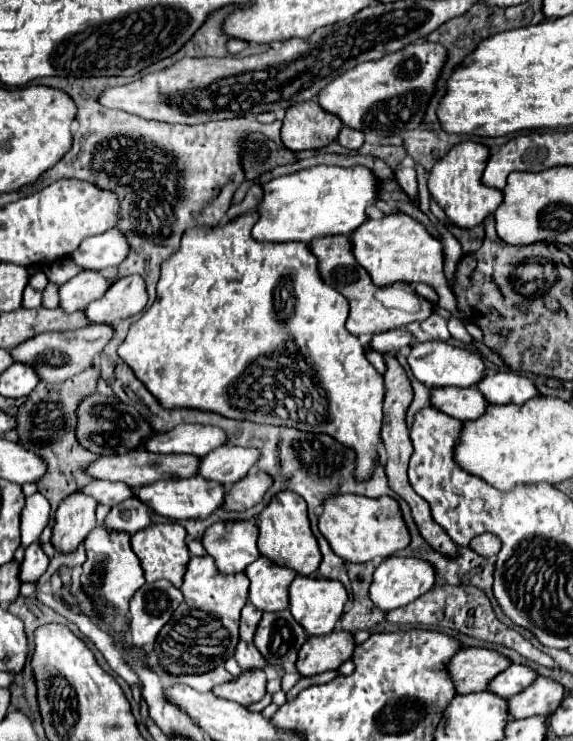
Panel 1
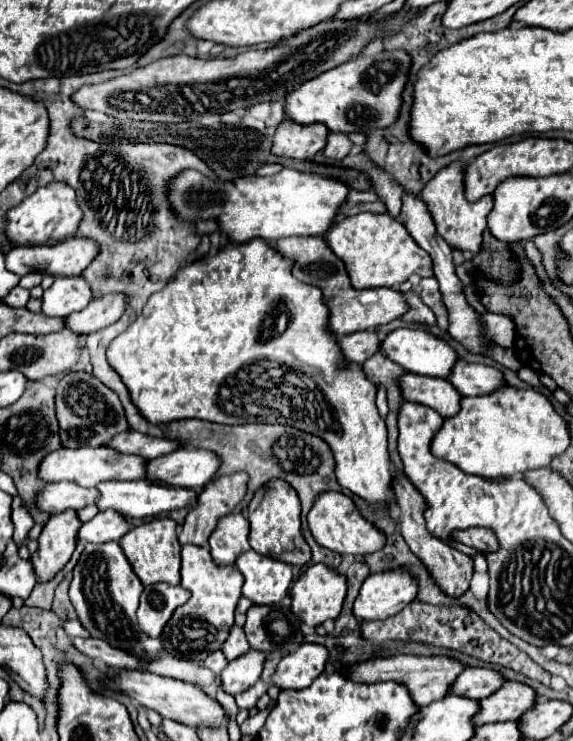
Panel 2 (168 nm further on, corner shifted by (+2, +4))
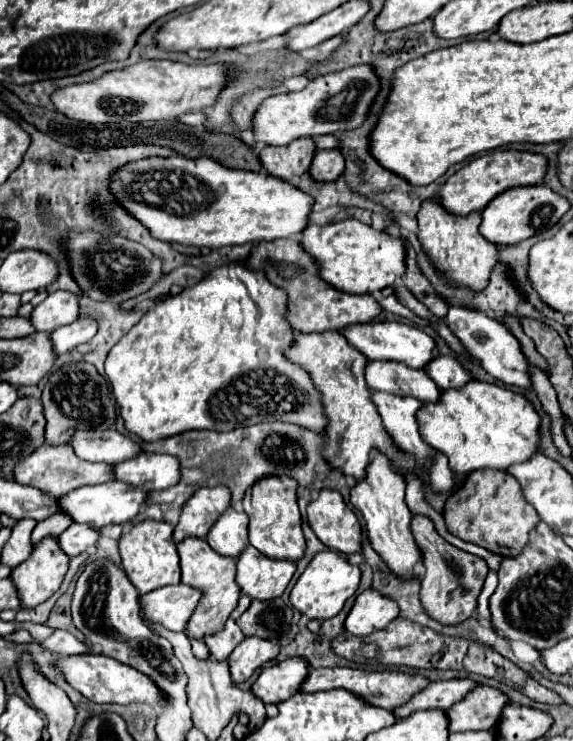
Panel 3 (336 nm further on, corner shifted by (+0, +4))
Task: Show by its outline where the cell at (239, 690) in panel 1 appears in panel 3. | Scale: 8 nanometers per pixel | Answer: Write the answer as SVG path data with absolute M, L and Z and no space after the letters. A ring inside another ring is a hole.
M247 637L229 655L231 679L235 683L247 681L259 667L263 667L267 661L275 659L277 653L279 653L279 645L259 639L259 637Z

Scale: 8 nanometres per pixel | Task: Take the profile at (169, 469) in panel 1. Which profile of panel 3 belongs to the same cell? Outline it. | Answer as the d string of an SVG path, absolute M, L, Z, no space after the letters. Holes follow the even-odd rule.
M43 445L35 449L29 457L19 461L15 467L15 481L29 485L29 487L43 489L45 493L55 495L55 497L63 497L63 493L69 493L71 489L77 489L89 483L103 483L109 479L111 479L111 465L83 461L75 457L75 451L69 445L57 445L57 447Z

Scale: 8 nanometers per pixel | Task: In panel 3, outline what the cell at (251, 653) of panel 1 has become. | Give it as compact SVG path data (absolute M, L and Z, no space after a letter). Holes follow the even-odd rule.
M229 619L225 629L215 633L215 635L205 637L205 643L207 643L207 647L211 651L211 657L215 661L227 661L227 657L231 655L235 645L239 645L243 639L245 639L245 635L239 629L239 625L233 619Z

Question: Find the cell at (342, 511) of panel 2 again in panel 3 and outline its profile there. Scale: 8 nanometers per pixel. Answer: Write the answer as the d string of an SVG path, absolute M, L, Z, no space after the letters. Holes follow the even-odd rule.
M323 489L319 499L309 503L307 519L317 539L331 551L341 551L345 555L361 553L361 523L339 491Z

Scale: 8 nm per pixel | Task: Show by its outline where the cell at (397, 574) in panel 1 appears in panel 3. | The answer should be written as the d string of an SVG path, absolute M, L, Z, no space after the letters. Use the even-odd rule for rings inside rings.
M365 589L357 599L353 609L345 619L345 629L351 635L369 635L383 629L399 615L399 607L391 597L383 597L375 589Z

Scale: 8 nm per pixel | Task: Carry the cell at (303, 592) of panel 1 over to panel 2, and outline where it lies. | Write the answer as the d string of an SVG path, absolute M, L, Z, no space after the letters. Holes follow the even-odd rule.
M323 563L311 565L301 573L301 577L291 587L291 611L311 627L321 625L327 619L335 619L341 613L341 605L347 593L347 577L329 569Z

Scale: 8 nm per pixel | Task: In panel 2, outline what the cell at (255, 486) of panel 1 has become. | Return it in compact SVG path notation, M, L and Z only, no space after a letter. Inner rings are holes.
M233 473L209 481L197 497L197 505L187 513L179 533L181 545L207 545L217 521L229 515L247 491L247 473Z

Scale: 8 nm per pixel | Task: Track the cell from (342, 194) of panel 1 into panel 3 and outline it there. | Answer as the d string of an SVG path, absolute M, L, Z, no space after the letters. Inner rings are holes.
M151 157L141 159L137 163L129 163L115 173L111 191L133 217L147 225L155 239L195 247L225 247L243 245L249 241L273 241L291 235L297 237L299 233L303 233L303 227L307 227L309 213L315 203L309 193L279 177L261 177L261 173L253 171L225 169L211 159L187 157Z

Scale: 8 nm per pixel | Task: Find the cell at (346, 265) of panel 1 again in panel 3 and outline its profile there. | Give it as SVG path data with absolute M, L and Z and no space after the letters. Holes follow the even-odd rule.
M279 239L259 243L249 259L245 261L251 269L261 269L267 273L269 281L283 287L289 293L289 323L301 333L323 333L323 331L343 331L357 323L371 323L379 317L383 307L373 295L347 295L327 281L319 279L319 265L315 257L303 251L297 239Z

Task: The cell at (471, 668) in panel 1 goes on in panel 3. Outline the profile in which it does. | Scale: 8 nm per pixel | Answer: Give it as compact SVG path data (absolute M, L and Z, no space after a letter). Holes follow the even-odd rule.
M321 667L311 669L307 679L301 685L301 691L313 693L313 691L329 691L329 689L351 689L353 693L361 695L367 703L385 707L385 709L397 709L399 705L405 705L413 693L419 693L423 687L427 687L431 681L423 675L415 673L403 673L403 671L363 671L363 669L351 669L351 667Z

